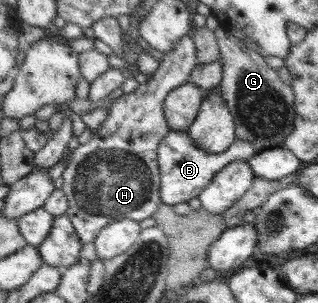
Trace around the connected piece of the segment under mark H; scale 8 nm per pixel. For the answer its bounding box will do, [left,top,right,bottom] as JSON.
[61,34,196,243]

